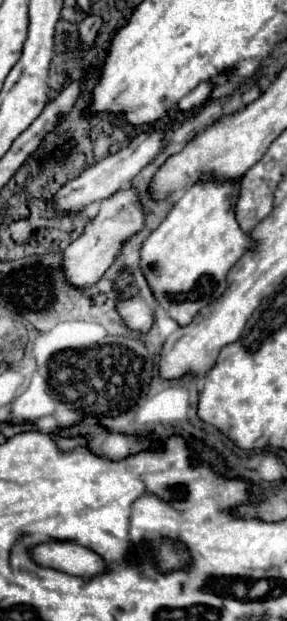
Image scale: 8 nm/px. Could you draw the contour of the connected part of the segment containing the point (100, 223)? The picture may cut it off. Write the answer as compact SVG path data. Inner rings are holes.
M123 188L115 192L111 198L103 200L97 216L85 226L85 232L63 252L63 274L67 276L67 284L75 290L83 290L97 284L105 270L113 264L123 242L143 228L143 220L145 212L139 204L135 188Z

